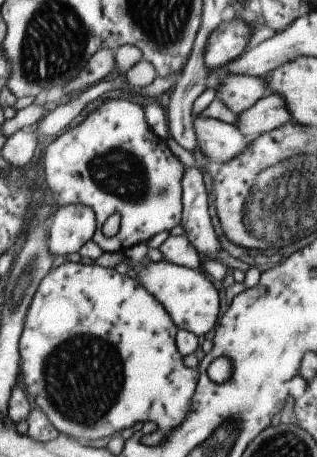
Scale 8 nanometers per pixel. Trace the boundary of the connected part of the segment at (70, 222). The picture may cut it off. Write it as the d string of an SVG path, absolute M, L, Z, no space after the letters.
M60 207L52 215L52 223L47 232L48 251L58 260L67 259L68 255L78 253L78 249L91 240L94 231L95 219L90 207Z

